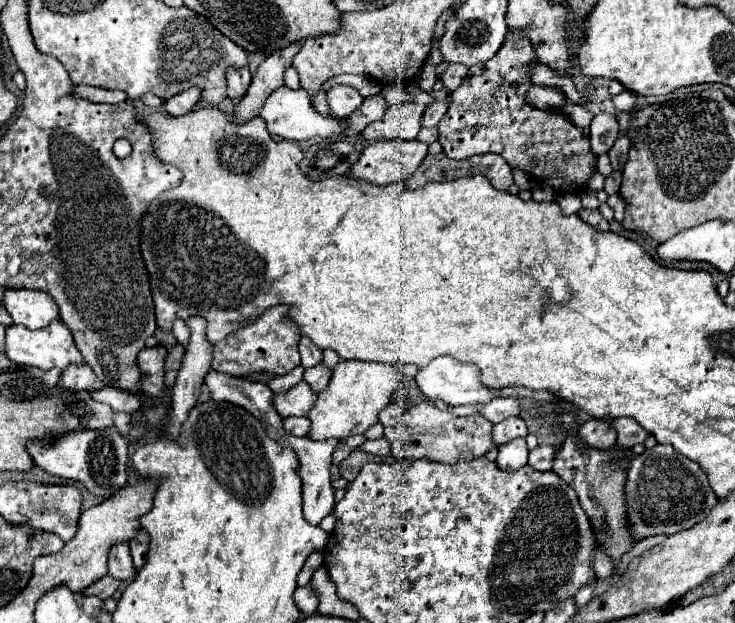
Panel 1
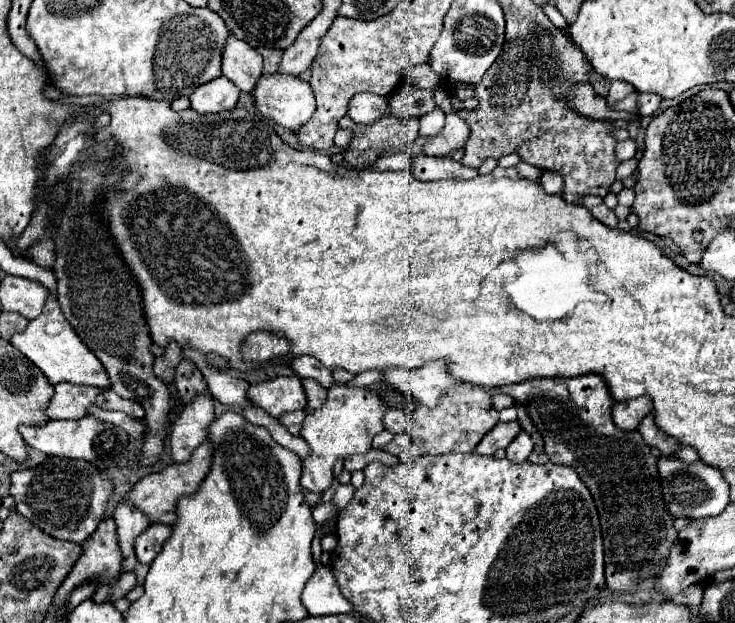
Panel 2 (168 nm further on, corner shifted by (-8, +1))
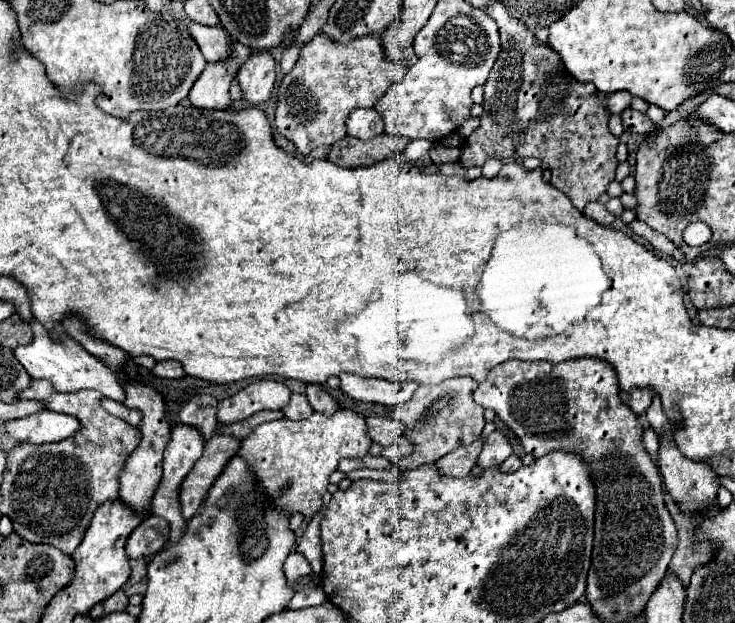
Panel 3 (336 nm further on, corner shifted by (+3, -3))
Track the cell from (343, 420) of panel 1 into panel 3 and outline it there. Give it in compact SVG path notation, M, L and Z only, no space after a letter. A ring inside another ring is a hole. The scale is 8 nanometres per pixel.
M338 408L332 416L314 412L308 420L266 422L252 430L248 440L240 442L240 456L256 468L260 484L284 512L302 512L312 518L320 510L320 500L328 488L328 476L336 470L340 458L360 458L370 450L366 420L350 408Z

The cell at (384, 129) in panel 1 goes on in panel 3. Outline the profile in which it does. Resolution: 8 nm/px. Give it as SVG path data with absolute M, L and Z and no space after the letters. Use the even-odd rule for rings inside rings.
M386 132L380 136L374 136L370 140L360 140L352 136L344 136L338 140L330 154L328 160L344 166L344 168L360 168L360 166L372 166L392 154L398 154L406 148L408 140L400 136L388 136Z

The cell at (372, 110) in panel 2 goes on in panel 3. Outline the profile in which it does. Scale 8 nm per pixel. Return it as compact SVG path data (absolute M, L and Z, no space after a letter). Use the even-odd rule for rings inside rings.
M356 108L348 122L348 134L354 138L362 138L368 140L372 136L378 136L384 132L384 124L382 124L382 116L374 110L374 108Z

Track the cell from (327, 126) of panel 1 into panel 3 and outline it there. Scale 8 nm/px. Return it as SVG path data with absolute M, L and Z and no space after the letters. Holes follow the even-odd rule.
M266 52L250 56L238 70L238 82L244 94L244 100L248 100L254 106L262 106L272 98L274 84L276 84L276 72L274 72L274 58Z

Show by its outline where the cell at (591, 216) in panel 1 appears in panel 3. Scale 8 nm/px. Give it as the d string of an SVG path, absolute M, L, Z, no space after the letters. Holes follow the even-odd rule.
M590 202L586 208L584 208L584 214L588 218L592 218L594 222L602 224L602 226L610 226L614 222L614 216L604 208L604 204L600 202Z

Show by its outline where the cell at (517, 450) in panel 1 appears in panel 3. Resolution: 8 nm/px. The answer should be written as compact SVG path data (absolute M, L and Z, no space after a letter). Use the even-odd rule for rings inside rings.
M500 430L490 434L486 440L488 440L488 444L484 446L484 452L480 452L480 456L478 456L478 466L480 468L500 466L512 454L510 440Z

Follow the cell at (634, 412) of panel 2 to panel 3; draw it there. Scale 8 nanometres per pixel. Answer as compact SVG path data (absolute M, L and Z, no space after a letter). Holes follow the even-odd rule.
M620 392L620 400L636 414L642 416L646 412L646 408L652 402L652 394L650 392Z

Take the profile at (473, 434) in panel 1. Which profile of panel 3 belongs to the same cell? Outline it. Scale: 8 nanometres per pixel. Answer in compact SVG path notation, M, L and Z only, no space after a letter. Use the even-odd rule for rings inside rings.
M452 378L444 380L438 386L420 386L412 400L400 404L392 410L392 418L400 420L410 432L410 442L414 446L414 454L406 456L398 462L402 470L414 470L422 464L434 464L444 454L456 450L458 446L474 442L484 428L484 408L472 400L472 392L478 384L472 378Z

